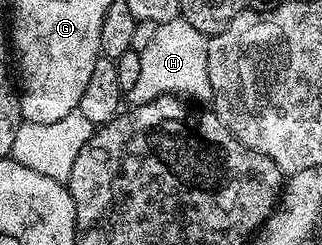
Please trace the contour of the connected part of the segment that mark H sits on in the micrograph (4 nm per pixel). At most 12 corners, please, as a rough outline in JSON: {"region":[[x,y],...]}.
{"region":[[181,17],[140,53],[131,104],[212,100],[208,37]]}

